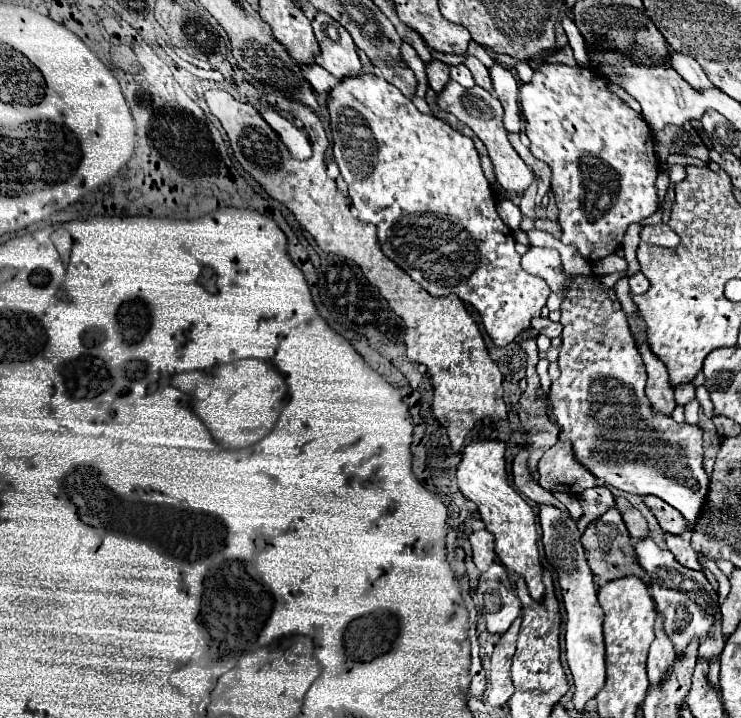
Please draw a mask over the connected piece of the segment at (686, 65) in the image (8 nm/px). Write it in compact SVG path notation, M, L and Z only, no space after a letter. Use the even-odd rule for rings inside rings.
M669 49L669 59L667 61L689 85L693 85L693 87L711 87L707 75L699 67L699 63L695 59L689 59L689 55L681 55L681 53Z

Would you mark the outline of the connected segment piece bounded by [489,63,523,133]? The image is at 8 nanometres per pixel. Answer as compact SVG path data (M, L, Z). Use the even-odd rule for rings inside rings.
M497 63L489 69L489 73L491 73L495 95L501 101L503 111L505 111L505 117L503 117L505 129L519 133L521 119L523 119L521 117L521 105L519 105L519 85L517 85L513 73L509 69L497 65Z

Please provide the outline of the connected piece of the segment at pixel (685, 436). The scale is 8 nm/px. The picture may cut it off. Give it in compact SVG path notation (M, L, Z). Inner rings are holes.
M531 247L523 255L521 265L527 273L545 279L553 293L567 288L560 308L560 323L563 323L563 345L559 351L561 377L551 385L553 413L561 427L559 439L573 443L575 457L597 479L625 493L655 495L671 507L675 507L689 521L689 525L695 525L707 503L709 491L709 479L703 471L703 431L695 425L675 423L673 417L663 417L651 411L649 401L643 393L647 383L645 365L635 347L627 315L621 303L617 301L615 291L599 283L595 275L566 278L557 249Z

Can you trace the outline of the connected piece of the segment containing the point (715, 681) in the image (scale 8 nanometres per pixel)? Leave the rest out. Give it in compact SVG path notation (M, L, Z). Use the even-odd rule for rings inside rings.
M715 656L709 663L708 680L719 692L720 656Z

